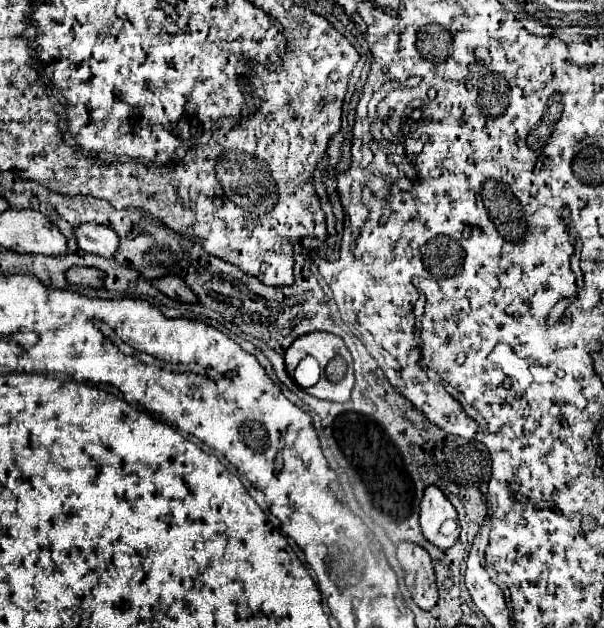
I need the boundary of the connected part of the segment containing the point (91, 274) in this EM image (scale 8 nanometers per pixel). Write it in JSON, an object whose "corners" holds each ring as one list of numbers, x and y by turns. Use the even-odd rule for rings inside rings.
{"corners":[[73,266,65,272,69,284,83,284,91,288,101,288,105,274,97,268,85,268,85,266]]}

